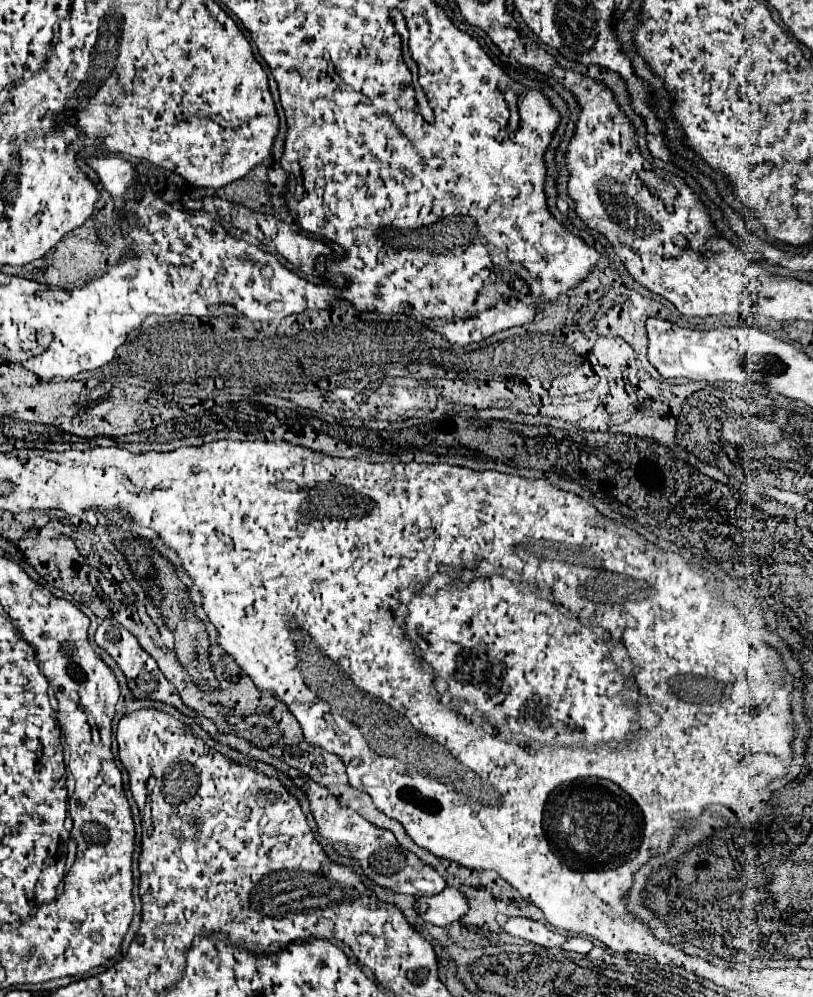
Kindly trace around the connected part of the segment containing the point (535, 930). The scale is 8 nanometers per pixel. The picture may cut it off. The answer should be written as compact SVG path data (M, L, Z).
M509 918L503 924L503 930L507 930L511 936L529 940L529 942L545 946L545 948L561 946L567 938L567 936L563 936L563 934L547 928L545 924L541 924L537 920L531 920L531 918Z

